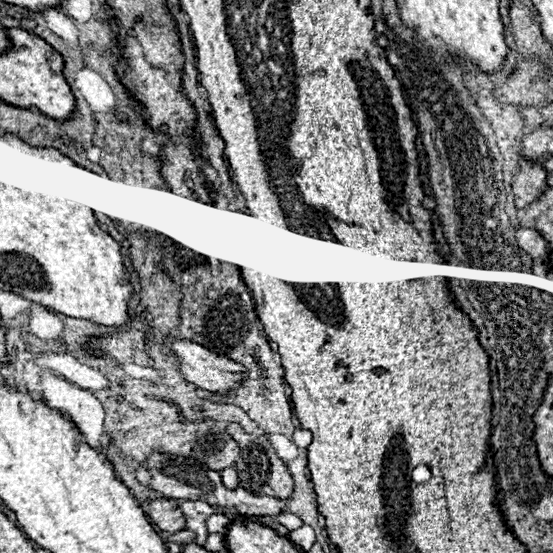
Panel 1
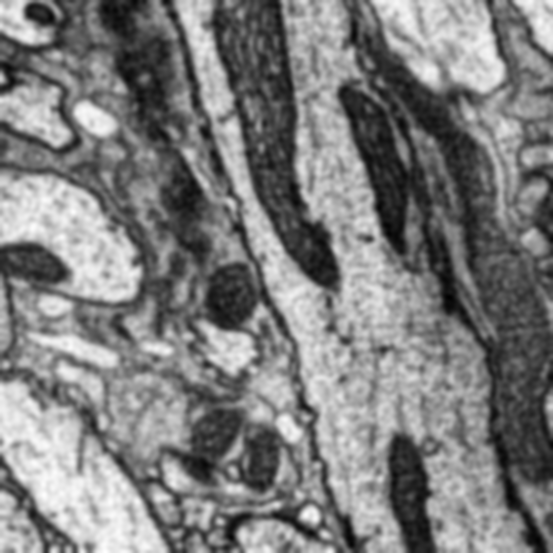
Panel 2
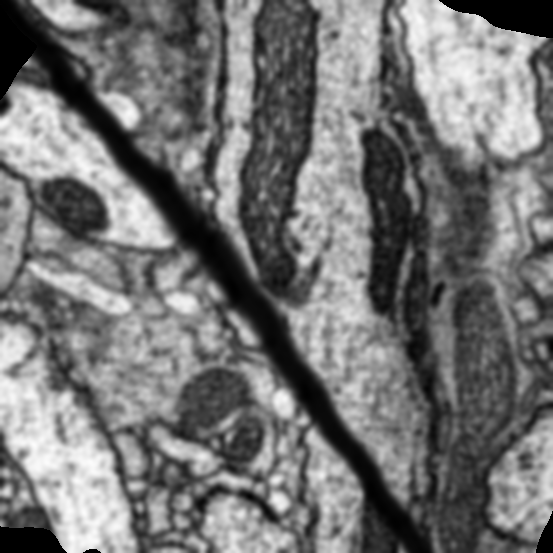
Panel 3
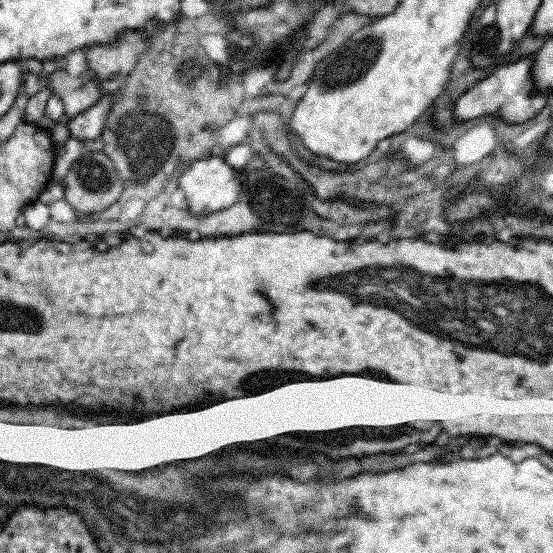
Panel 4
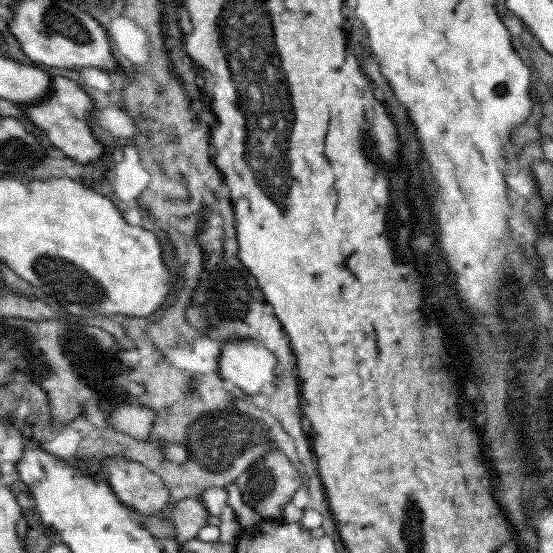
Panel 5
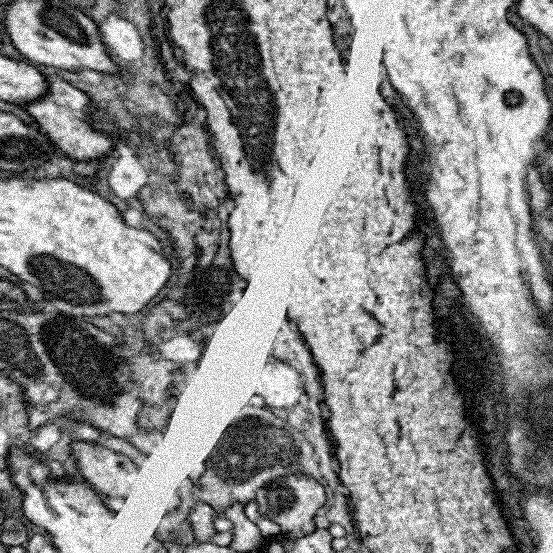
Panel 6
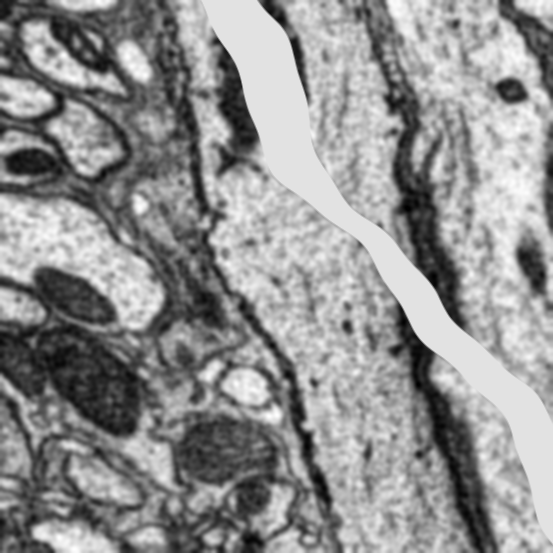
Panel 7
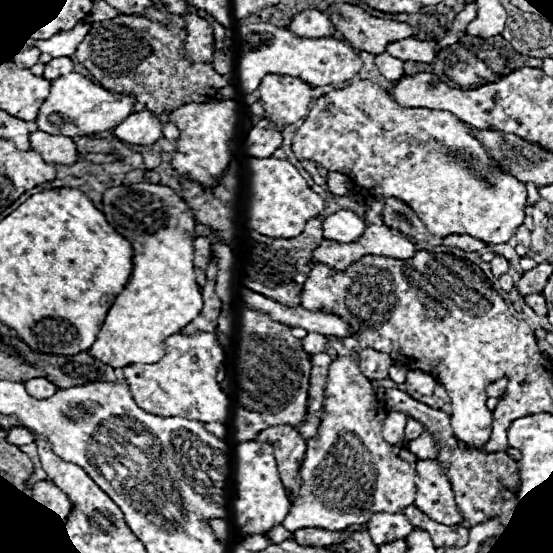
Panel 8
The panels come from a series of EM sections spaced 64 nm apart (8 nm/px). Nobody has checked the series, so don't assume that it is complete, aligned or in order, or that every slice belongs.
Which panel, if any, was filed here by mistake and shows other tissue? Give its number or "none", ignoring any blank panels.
8

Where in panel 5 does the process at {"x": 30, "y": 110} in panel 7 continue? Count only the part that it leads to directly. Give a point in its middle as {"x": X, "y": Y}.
{"x": 1, "y": 77}

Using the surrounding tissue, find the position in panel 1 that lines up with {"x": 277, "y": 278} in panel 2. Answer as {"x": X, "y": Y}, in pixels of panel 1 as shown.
{"x": 270, "y": 306}

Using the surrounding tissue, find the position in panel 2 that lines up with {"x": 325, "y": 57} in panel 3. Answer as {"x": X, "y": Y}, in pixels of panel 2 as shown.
{"x": 292, "y": 33}

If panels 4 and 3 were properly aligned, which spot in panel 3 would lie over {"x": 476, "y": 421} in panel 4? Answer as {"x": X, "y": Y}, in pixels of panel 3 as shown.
{"x": 365, "y": 75}

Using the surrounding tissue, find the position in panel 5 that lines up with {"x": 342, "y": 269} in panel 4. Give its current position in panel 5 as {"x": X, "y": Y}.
{"x": 268, "y": 210}

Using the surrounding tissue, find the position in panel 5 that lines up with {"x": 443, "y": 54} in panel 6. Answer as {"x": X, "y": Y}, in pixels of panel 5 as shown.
{"x": 431, "y": 48}

